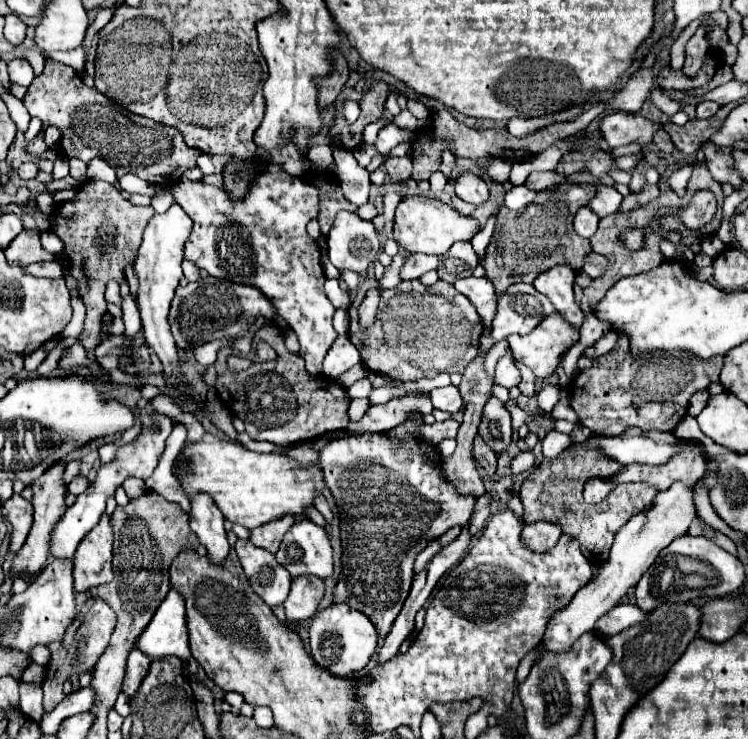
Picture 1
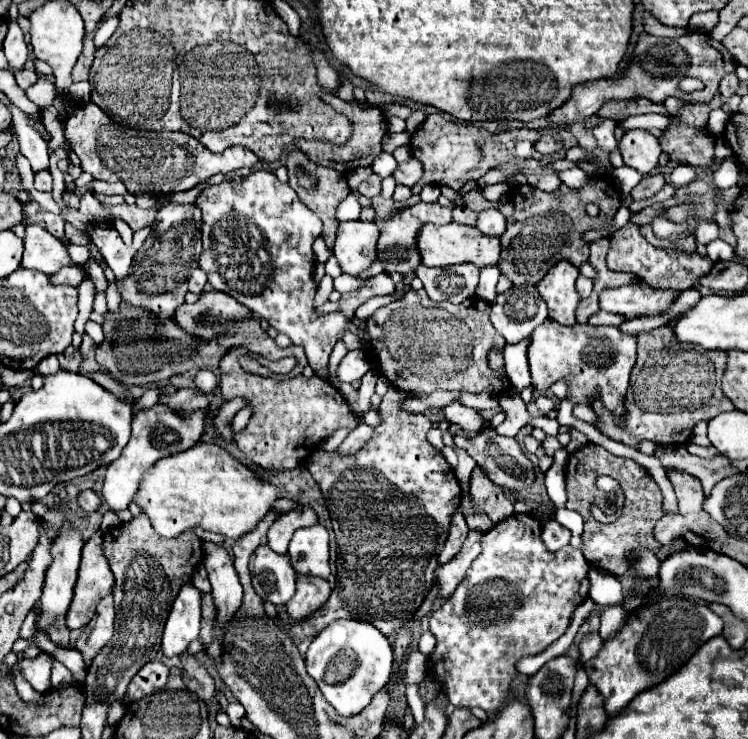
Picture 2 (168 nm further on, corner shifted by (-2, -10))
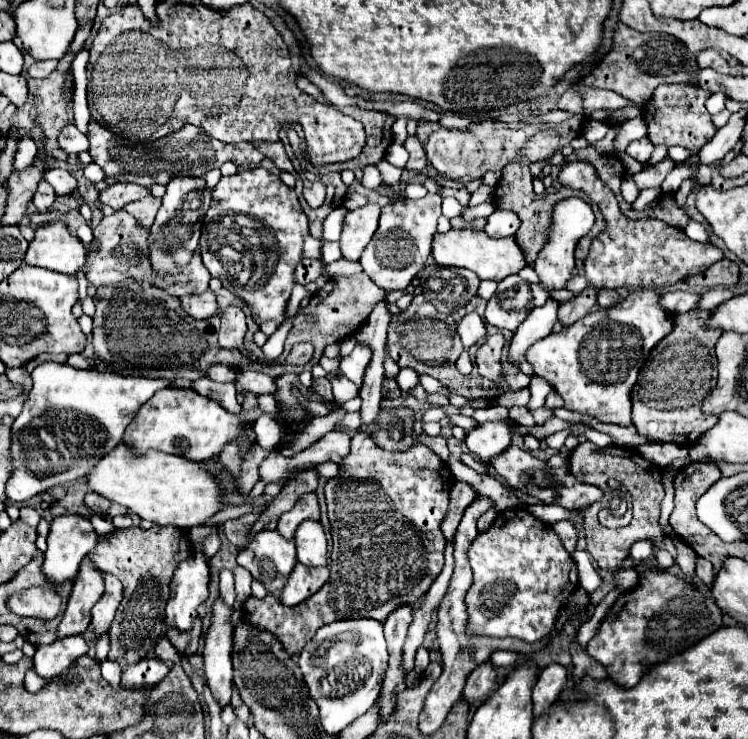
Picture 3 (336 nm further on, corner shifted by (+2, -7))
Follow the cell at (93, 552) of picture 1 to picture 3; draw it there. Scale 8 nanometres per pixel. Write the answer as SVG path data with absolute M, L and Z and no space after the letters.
M84 559L74 579L74 587L64 617L58 625L58 637L84 633L86 627L90 625L90 607L102 597L102 593L104 593L102 571L96 569L90 559Z

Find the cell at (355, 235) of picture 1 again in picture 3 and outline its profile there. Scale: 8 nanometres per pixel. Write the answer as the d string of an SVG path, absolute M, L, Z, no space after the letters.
M364 205L360 209L348 211L344 219L344 229L340 235L340 249L342 257L348 261L358 261L364 247L370 243L376 227L378 227L380 207L378 205Z

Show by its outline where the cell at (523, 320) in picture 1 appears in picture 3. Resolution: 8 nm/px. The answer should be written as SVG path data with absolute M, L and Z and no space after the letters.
M508 275L498 283L494 297L488 301L484 319L498 329L516 331L516 327L530 315L530 311L544 305L546 299L548 293L542 285L528 283L518 275Z

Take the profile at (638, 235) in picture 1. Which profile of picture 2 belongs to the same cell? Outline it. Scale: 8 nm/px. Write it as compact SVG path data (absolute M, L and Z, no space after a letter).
M626 224L618 232L610 236L610 250L606 254L606 266L614 272L630 272L642 282L646 282L653 289L674 289L678 292L692 288L698 283L698 278L706 276L712 268L710 258L702 258L698 252L687 254L678 249L666 250L654 248L646 242L646 238L640 234L636 224Z

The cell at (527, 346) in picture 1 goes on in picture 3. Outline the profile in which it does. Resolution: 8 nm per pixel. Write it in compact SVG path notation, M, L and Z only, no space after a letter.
M632 291L618 305L586 315L570 327L536 341L526 359L574 411L590 413L604 423L630 427L630 391L652 347L672 329L672 315L660 309L658 291Z

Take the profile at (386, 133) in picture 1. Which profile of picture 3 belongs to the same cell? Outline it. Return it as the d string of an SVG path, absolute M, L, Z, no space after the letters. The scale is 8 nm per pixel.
M368 165L368 167L364 169L362 185L364 185L366 189L378 189L380 183L382 183L382 175L380 175L378 167L376 167L376 165Z

